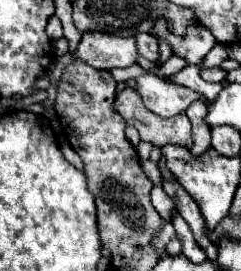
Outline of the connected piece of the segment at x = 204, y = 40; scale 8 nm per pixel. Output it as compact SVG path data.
M158 21L158 25L154 25L152 35L164 37L172 45L174 53L184 57L190 65L198 65L204 55L216 45L214 35L204 25L194 25L194 29L190 29L190 37L178 37L166 29L166 21Z

